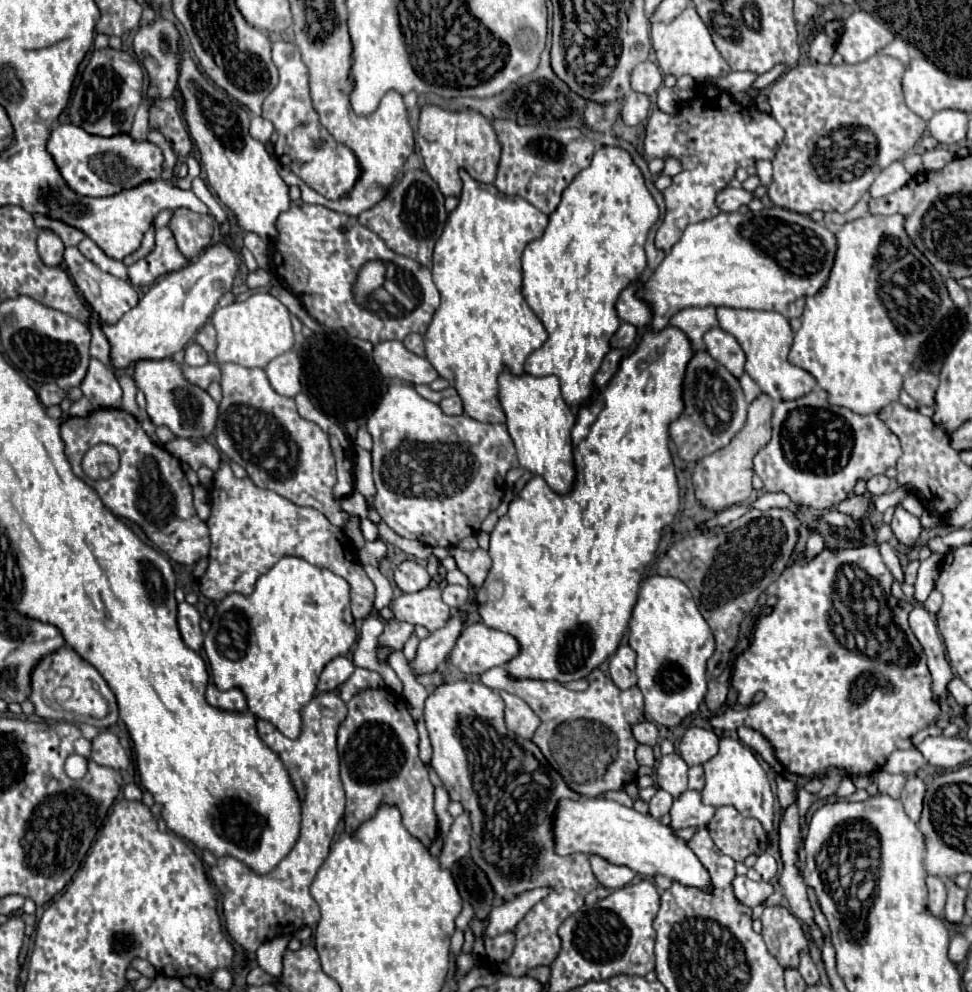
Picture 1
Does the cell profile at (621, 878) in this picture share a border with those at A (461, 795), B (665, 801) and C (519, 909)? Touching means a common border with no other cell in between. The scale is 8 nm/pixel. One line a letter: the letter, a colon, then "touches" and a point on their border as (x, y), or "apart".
A: touches (592, 872)
B: apart
C: apart

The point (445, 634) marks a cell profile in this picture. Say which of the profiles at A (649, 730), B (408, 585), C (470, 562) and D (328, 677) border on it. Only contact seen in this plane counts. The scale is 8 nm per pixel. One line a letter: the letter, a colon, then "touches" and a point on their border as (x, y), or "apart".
A: apart
B: apart
C: apart
D: apart

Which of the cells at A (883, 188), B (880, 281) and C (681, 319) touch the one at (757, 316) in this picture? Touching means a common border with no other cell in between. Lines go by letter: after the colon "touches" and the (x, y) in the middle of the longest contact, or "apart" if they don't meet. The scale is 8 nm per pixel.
A: apart
B: touches (798, 365)
C: touches (716, 316)

